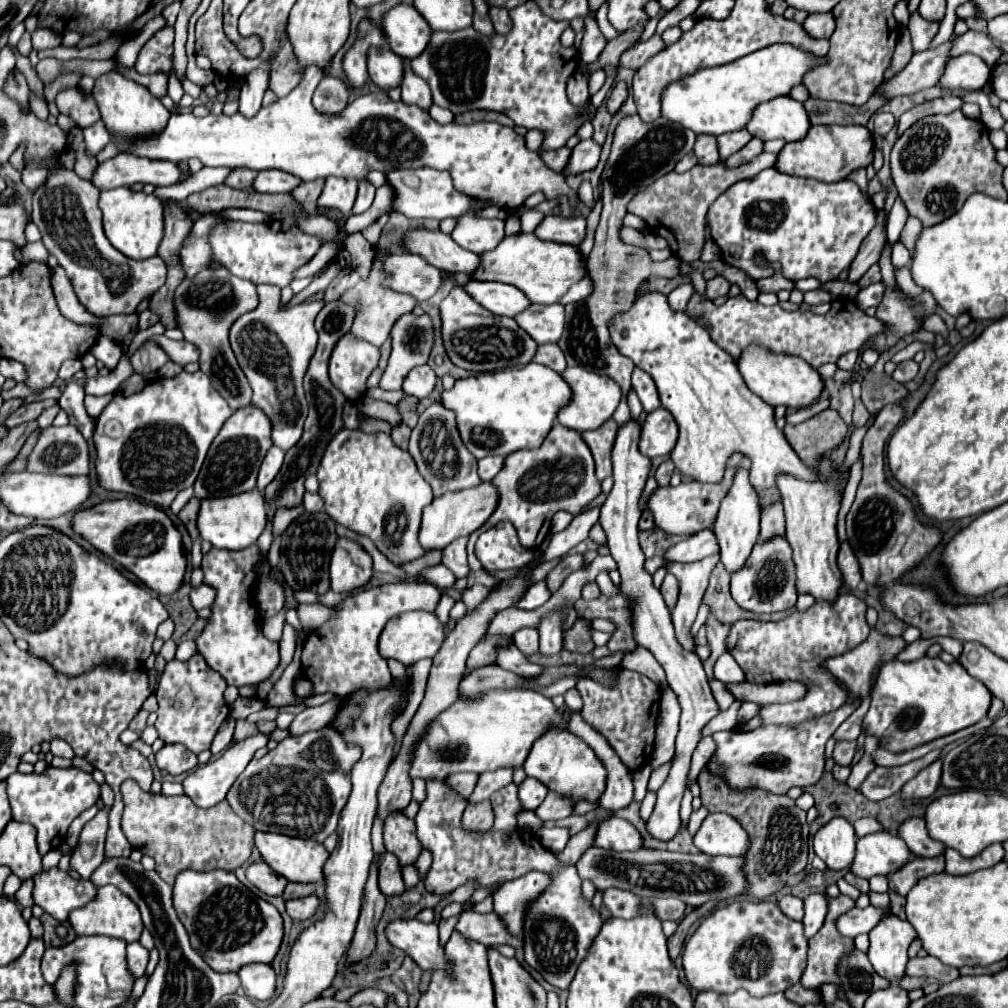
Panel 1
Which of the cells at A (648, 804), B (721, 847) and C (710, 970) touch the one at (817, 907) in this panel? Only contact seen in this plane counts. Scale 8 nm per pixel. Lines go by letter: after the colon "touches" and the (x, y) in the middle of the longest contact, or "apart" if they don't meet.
A: apart
B: apart
C: touches (803, 930)

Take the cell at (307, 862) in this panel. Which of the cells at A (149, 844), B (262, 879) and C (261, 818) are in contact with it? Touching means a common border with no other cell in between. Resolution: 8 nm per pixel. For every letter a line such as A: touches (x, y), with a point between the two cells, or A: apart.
A: touches (253, 841)
B: touches (274, 870)
C: touches (290, 835)

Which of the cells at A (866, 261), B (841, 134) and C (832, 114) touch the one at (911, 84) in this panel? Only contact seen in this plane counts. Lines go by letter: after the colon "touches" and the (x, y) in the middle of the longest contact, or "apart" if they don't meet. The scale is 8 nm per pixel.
A: apart
B: apart
C: touches (883, 94)

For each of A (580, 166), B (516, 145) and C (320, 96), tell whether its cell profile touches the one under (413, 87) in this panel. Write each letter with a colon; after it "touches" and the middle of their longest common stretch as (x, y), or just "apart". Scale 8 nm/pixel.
A: apart
B: touches (414, 105)
C: apart

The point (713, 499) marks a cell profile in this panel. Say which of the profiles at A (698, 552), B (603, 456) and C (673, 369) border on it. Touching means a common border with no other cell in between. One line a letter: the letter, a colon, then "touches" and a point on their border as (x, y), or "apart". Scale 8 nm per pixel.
A: touches (700, 530)
B: apart
C: touches (712, 483)

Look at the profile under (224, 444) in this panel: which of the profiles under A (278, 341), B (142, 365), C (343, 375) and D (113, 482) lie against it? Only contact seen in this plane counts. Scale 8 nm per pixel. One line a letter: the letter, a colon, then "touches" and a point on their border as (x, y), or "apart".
A: touches (268, 419)
B: apart
C: apart
D: touches (210, 446)

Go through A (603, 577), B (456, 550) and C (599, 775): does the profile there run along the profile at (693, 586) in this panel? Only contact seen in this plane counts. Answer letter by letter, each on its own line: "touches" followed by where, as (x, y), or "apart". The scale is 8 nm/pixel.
A: apart
B: apart
C: apart

